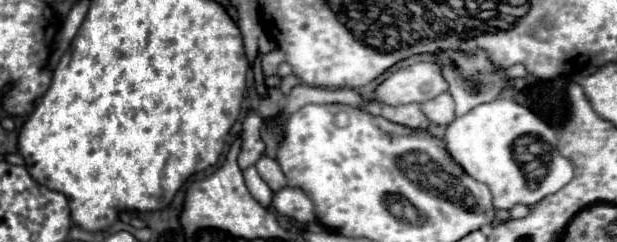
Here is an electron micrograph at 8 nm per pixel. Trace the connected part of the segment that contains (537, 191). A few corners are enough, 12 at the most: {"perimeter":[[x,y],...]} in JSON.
{"perimeter":[[512,98],[448,124],[450,156],[496,208],[574,176],[556,130]]}

